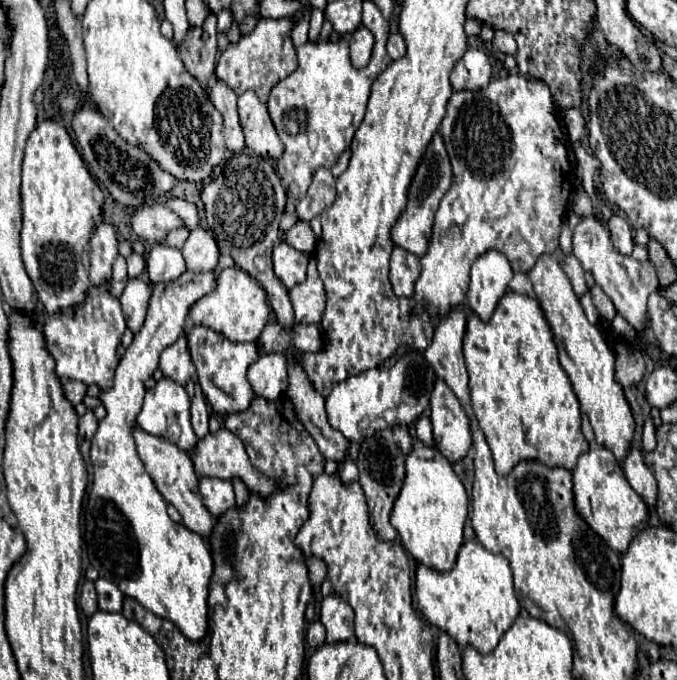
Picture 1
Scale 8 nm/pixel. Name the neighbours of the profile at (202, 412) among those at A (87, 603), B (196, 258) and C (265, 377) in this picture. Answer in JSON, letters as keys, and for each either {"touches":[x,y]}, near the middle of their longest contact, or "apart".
{"A":"apart","B":"apart","C":"apart"}

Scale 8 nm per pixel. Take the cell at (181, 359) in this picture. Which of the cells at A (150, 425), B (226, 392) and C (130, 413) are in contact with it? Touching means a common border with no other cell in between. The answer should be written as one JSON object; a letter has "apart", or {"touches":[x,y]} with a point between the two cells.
{"A":{"touches":[174,380]},"B":{"touches":[190,354]},"C":{"touches":[166,347]}}

